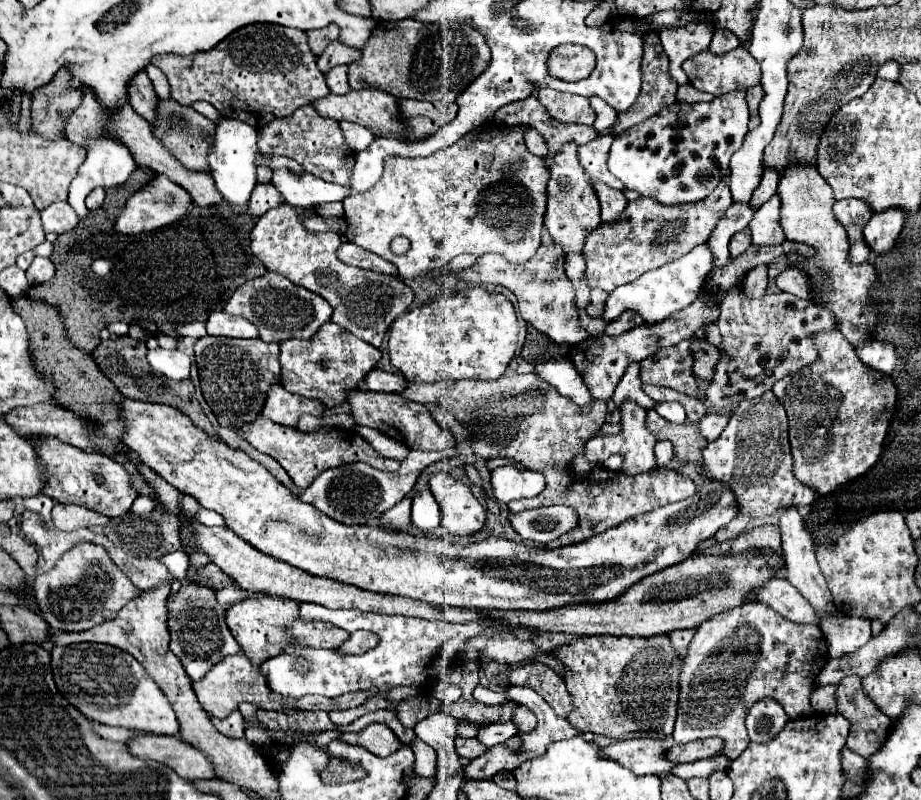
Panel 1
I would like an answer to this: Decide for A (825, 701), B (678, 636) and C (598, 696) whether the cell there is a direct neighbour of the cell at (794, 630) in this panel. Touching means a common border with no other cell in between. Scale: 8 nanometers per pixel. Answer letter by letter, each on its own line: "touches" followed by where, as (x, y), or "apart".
A: touches (811, 702)
B: touches (688, 644)
C: touches (677, 696)

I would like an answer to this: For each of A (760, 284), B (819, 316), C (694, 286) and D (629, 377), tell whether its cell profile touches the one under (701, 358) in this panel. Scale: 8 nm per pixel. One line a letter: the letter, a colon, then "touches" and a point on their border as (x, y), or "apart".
A: apart
B: touches (715, 362)
C: apart
D: apart

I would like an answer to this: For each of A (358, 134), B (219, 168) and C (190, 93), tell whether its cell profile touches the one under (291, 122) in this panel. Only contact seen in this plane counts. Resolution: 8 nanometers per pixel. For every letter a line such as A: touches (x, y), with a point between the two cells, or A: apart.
A: touches (345, 138)
B: touches (256, 140)
C: touches (283, 117)

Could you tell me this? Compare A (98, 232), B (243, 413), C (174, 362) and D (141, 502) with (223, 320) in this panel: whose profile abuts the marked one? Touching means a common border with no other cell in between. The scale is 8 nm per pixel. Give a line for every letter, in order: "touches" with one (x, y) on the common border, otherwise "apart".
A: touches (211, 312)
B: touches (232, 337)
C: apart
D: apart

